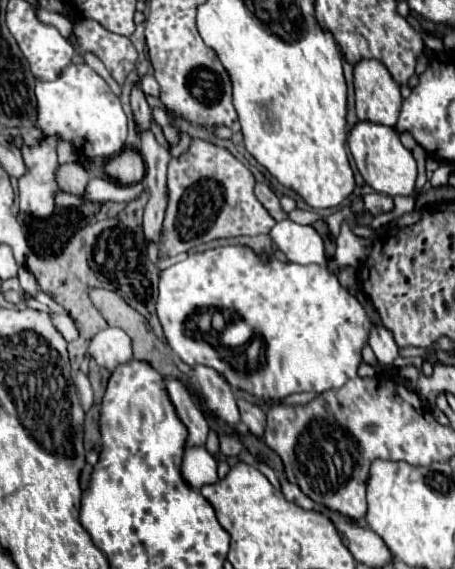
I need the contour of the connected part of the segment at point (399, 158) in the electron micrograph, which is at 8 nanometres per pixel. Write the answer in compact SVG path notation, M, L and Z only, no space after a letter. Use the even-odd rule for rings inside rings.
M359 122L351 134L349 134L349 150L355 158L355 164L365 178L365 182L391 198L395 196L409 196L415 190L415 180L417 180L417 164L413 154L401 144L399 134L381 124L371 124L371 122Z

